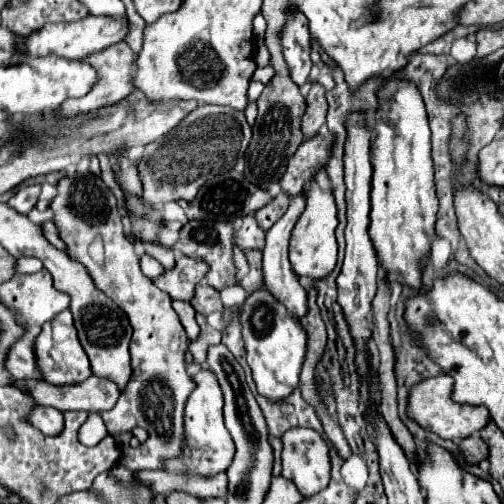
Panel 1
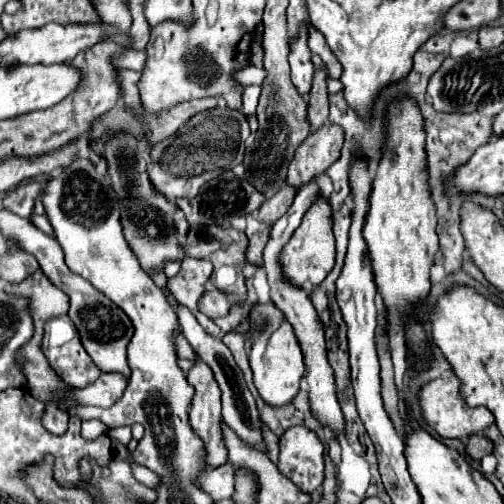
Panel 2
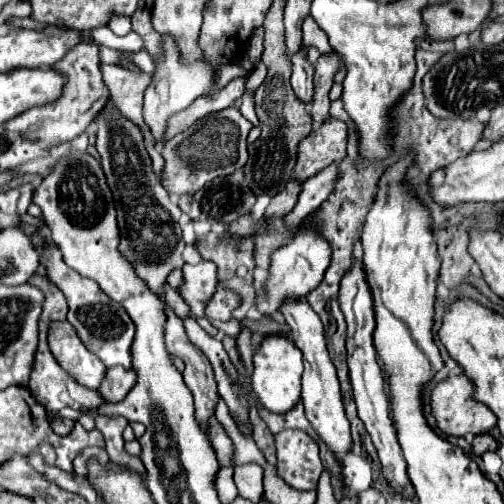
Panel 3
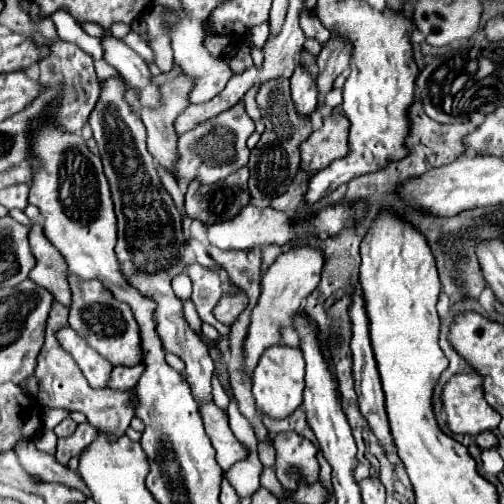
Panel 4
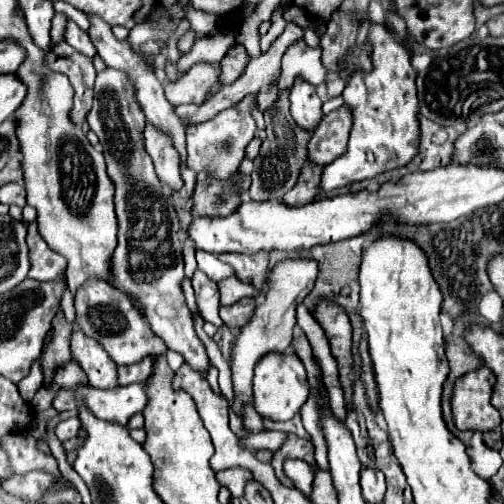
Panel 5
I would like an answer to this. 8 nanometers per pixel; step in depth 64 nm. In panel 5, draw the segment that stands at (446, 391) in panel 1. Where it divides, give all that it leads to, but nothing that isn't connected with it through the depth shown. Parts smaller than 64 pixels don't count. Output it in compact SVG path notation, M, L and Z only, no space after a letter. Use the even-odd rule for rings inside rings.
M476 368L454 382L452 416L458 430L486 432L500 426L500 412L490 404L492 386L488 368Z

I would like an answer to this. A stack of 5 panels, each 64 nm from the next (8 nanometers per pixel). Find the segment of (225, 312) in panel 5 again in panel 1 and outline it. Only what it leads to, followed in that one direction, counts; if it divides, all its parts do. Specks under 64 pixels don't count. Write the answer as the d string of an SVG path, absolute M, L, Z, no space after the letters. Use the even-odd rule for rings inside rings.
M198 284L196 286L196 292L194 292L190 304L192 304L192 308L196 312L200 312L204 316L208 316L214 310L224 310L218 290L214 290L212 286L204 286L204 284Z

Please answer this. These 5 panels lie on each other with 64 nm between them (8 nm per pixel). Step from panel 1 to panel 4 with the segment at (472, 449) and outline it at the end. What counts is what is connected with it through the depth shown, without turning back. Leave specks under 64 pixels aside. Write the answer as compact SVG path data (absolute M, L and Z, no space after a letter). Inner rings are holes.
M482 432L476 436L476 446L480 450L488 450L488 448L496 448L498 446L498 438L492 432Z

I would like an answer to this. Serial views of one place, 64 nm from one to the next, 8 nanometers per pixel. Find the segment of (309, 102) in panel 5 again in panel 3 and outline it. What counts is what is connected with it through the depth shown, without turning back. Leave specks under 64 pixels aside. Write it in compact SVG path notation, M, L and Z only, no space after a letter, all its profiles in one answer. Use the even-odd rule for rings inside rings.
M302 48L302 52L296 52L290 58L290 62L292 62L292 88L294 88L296 96L308 104L314 96L314 84L312 84L314 66L308 62L304 48Z

